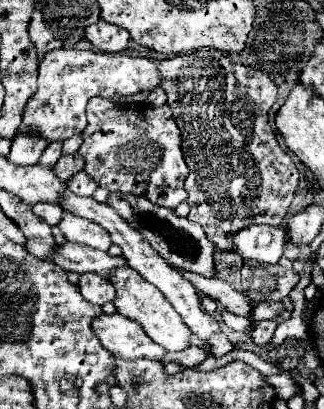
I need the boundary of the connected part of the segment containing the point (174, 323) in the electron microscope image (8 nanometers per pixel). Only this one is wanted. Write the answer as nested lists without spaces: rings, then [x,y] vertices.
[[[122,267],[122,269],[114,271],[108,279],[116,287],[116,309],[118,309],[118,313],[122,313],[128,319],[138,321],[142,325],[142,329],[148,333],[148,337],[152,341],[156,341],[158,345],[162,345],[166,351],[184,351],[190,347],[190,337],[192,337],[190,329],[186,327],[186,323],[182,323],[180,315],[174,311],[174,307],[170,307],[166,297],[154,285],[146,283],[146,279],[142,279],[130,267]]]

